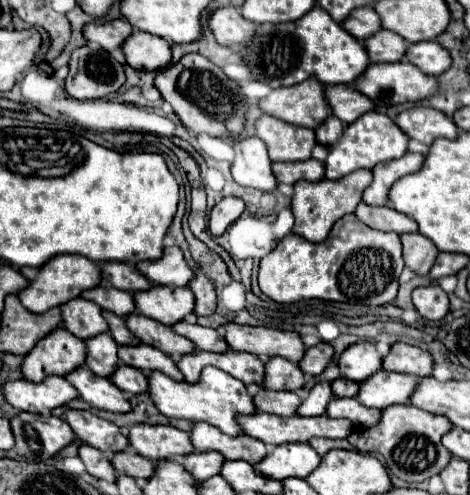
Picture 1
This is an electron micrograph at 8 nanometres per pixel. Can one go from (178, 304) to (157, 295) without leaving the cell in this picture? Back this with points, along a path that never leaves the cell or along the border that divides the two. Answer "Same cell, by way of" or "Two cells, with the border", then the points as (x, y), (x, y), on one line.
Same cell, by way of (168, 302)

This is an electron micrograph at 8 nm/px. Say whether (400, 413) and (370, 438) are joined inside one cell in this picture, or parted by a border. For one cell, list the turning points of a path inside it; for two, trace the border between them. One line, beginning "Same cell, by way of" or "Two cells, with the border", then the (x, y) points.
Same cell, by way of (382, 438)

